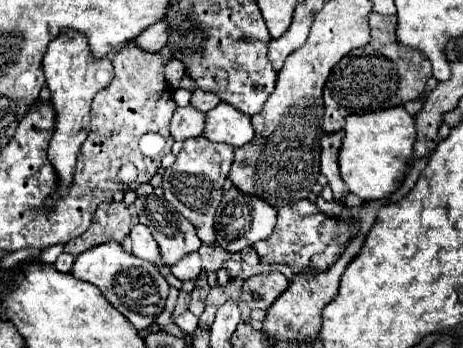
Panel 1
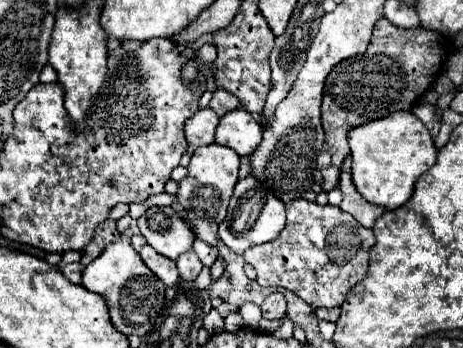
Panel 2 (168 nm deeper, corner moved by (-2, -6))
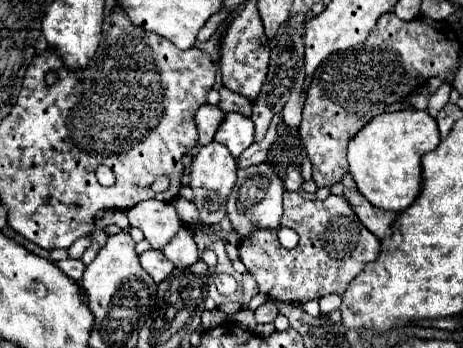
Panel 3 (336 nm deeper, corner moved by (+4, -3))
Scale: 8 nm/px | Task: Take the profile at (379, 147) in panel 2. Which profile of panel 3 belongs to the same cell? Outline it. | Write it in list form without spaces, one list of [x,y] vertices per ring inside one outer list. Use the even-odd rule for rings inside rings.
[[[402,110],[372,118],[348,142],[350,174],[362,196],[376,208],[400,212],[418,196],[422,170],[420,158],[440,144],[440,134],[434,118],[422,110]]]

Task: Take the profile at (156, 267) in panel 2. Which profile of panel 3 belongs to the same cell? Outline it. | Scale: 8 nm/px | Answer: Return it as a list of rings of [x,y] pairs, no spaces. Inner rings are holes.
[[[146,250],[144,254],[140,254],[140,264],[152,276],[152,280],[156,284],[166,280],[174,270],[174,264],[168,262],[166,256],[162,252],[158,252],[158,250]]]

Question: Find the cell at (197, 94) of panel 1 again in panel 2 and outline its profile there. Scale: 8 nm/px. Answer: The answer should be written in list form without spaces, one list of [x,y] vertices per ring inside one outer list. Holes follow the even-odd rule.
[[[218,89],[218,91],[214,93],[212,101],[210,101],[210,107],[212,107],[214,111],[218,111],[218,115],[222,117],[222,115],[226,115],[226,113],[232,111],[232,109],[240,109],[242,105],[240,105],[240,101],[238,101],[232,93]]]

